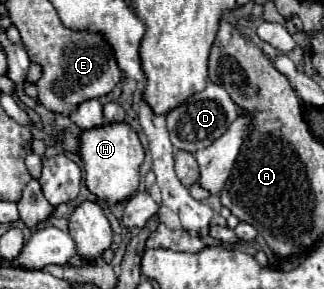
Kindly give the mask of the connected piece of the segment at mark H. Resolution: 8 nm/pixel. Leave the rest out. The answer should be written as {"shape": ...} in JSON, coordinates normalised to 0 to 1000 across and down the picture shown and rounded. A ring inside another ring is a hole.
{"shape":[[[343,429],[287,450],[262,450],[250,464],[250,547],[262,567],[262,637],[299,678],[306,699],[336,713],[380,706],[423,664],[429,644],[429,574],[448,547],[441,505],[423,478],[423,457],[386,429]]]}

